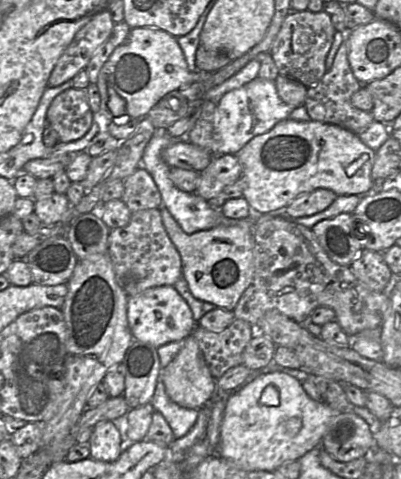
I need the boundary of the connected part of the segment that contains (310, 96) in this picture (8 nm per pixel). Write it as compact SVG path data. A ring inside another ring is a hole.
M348 43L341 44L329 71L314 86L308 87L304 106L312 121L336 125L357 135L364 132L375 120L368 111L362 111L351 103L352 95L363 85L356 79L348 60Z

